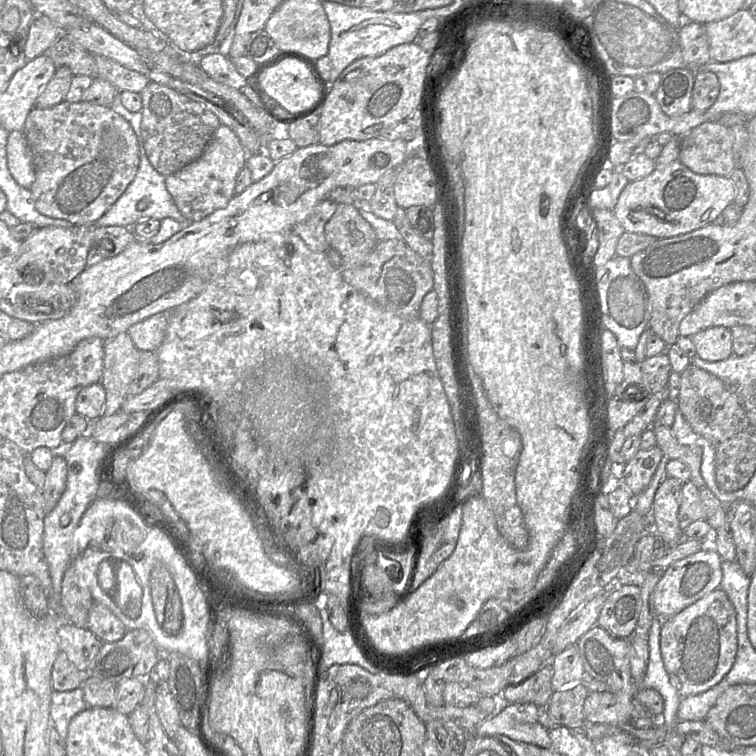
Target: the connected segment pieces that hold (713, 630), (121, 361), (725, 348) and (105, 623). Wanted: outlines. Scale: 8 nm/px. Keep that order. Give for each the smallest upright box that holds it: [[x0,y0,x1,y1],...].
[[660,588,737,698],[101,331,140,416],[691,326,733,362],[86,601,127,643]]

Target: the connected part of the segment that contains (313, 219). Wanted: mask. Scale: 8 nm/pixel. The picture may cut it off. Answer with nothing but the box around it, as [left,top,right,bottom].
[291,198,337,252]

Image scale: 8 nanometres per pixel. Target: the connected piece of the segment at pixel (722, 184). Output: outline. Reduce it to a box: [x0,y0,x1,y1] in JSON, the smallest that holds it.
[614,160,736,239]

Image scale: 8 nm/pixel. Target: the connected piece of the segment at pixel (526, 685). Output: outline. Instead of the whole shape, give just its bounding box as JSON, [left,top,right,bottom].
[499,662,553,708]

